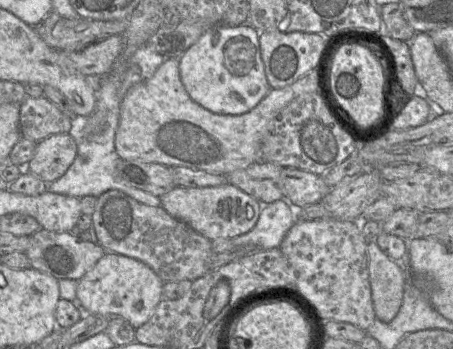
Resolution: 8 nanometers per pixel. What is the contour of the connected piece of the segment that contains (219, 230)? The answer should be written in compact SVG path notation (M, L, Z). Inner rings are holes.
M229 183L213 187L175 187L159 198L166 212L210 241L233 239L249 232L257 223L262 208L258 200Z

